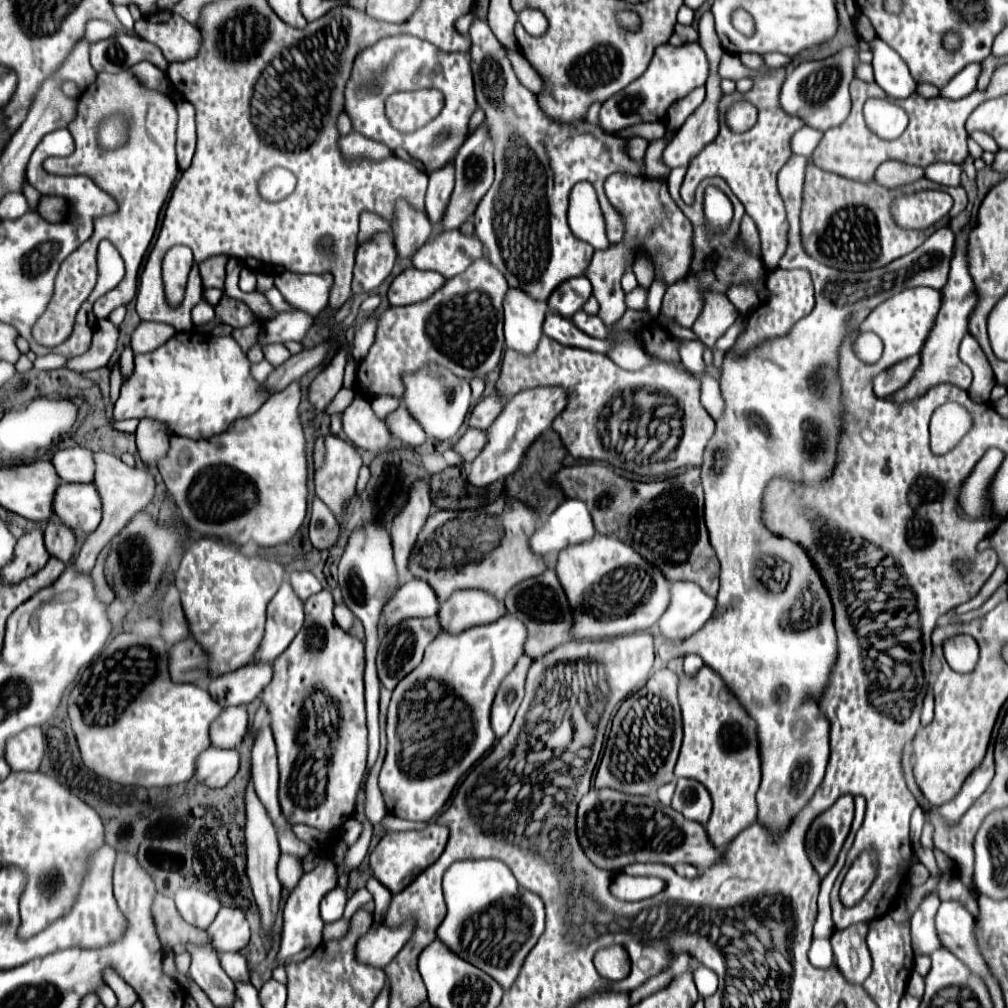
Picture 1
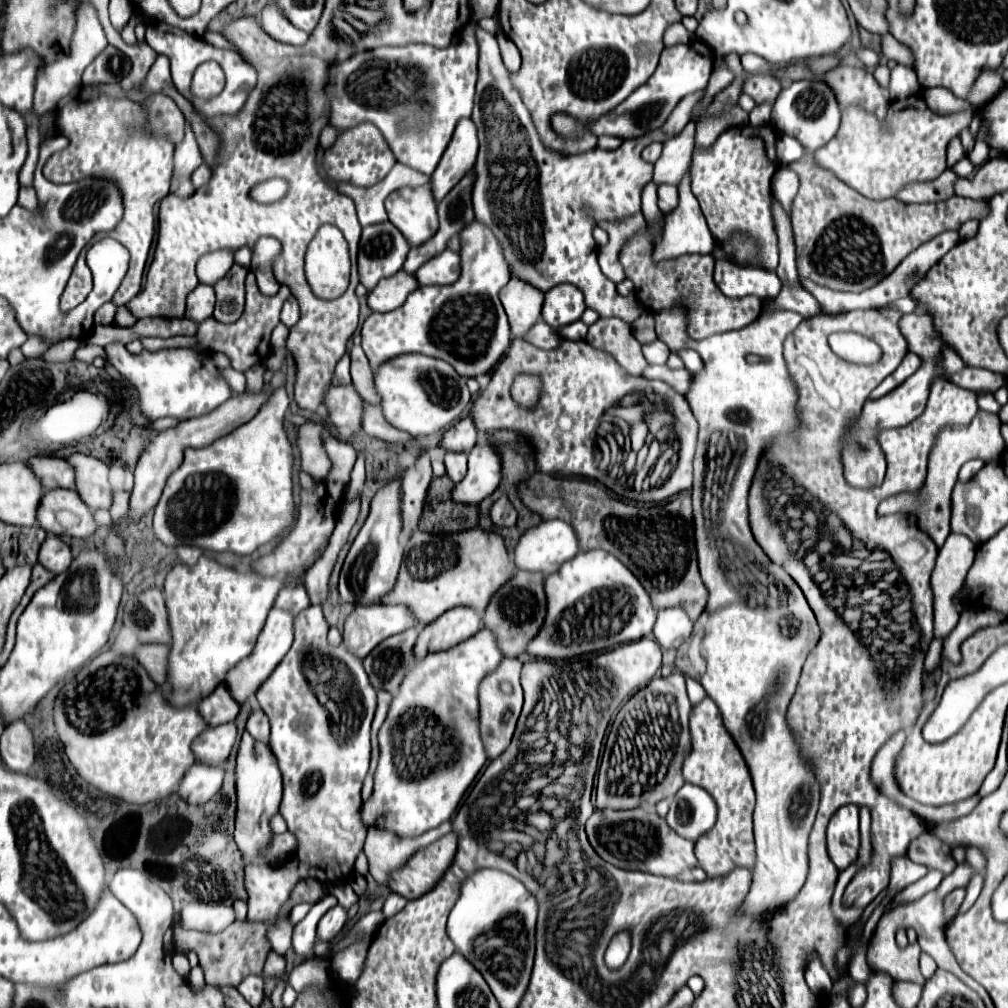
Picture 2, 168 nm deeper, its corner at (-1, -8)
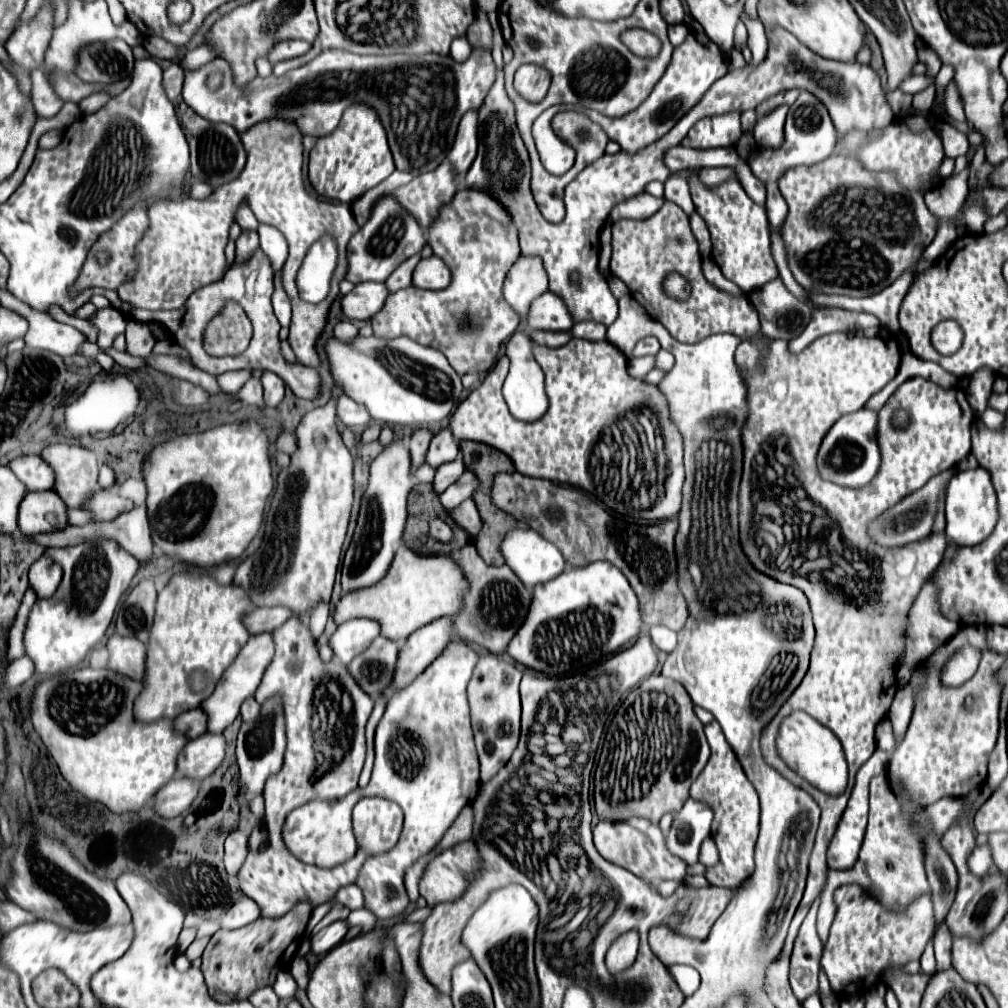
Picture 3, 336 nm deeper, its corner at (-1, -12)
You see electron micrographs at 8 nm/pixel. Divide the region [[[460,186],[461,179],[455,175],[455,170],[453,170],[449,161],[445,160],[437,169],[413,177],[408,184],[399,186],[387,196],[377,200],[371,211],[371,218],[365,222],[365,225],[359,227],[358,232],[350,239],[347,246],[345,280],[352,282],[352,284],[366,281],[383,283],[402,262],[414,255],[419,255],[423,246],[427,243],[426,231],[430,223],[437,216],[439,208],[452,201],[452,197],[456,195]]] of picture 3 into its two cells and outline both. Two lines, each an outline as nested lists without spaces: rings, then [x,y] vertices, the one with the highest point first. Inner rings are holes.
[[[445,160],[437,169],[413,177],[412,181],[399,186],[391,194],[407,213],[418,219],[426,232],[439,208],[452,201],[460,186],[461,179],[455,175],[449,161]]]
[[[391,193],[376,201],[370,217],[365,225],[359,227],[346,249],[345,280],[352,284],[366,281],[383,283],[402,262],[419,255],[427,243],[426,232],[418,219],[407,213]]]

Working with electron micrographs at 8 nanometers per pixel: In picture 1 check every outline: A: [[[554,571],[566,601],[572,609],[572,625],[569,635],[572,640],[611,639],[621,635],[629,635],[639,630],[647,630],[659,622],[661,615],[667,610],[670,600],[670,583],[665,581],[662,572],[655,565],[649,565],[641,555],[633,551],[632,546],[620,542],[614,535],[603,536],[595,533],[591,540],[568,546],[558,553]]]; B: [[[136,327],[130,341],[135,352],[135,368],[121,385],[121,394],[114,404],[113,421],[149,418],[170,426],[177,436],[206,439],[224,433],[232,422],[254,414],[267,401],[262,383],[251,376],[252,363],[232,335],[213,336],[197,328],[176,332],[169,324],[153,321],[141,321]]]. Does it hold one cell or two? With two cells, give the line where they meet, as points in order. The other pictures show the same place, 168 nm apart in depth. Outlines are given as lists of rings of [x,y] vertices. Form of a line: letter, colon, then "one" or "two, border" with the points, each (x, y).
A: one
B: two, border (176, 333), (150, 351), (135, 353)

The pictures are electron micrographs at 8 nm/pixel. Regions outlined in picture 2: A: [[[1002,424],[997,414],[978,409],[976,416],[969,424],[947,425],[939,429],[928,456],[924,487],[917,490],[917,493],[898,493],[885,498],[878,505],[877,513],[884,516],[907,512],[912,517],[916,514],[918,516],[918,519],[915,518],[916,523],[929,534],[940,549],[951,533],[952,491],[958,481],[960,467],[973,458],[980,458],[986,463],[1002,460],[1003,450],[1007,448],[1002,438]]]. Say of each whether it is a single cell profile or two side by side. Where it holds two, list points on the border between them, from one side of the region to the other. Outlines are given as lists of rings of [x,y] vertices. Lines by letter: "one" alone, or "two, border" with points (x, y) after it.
A: one

